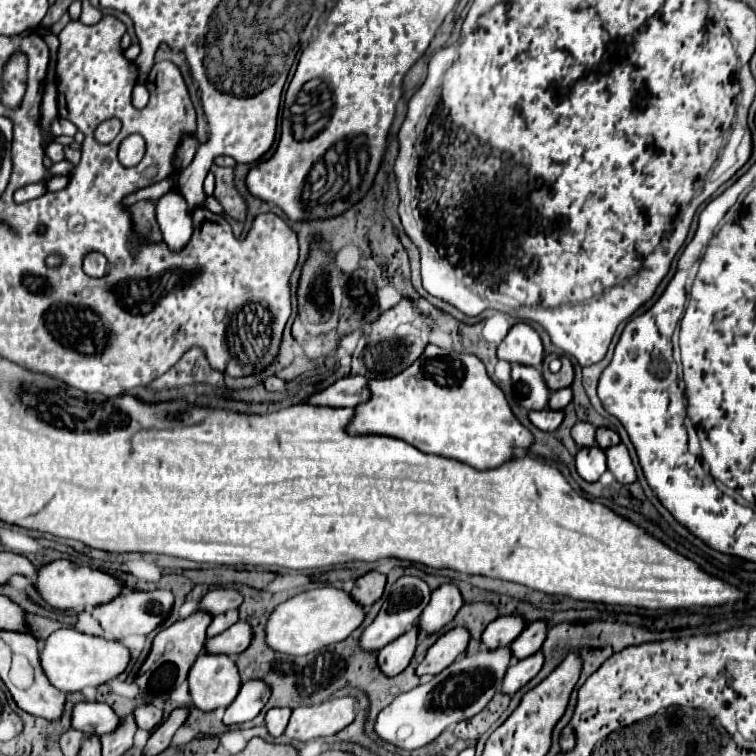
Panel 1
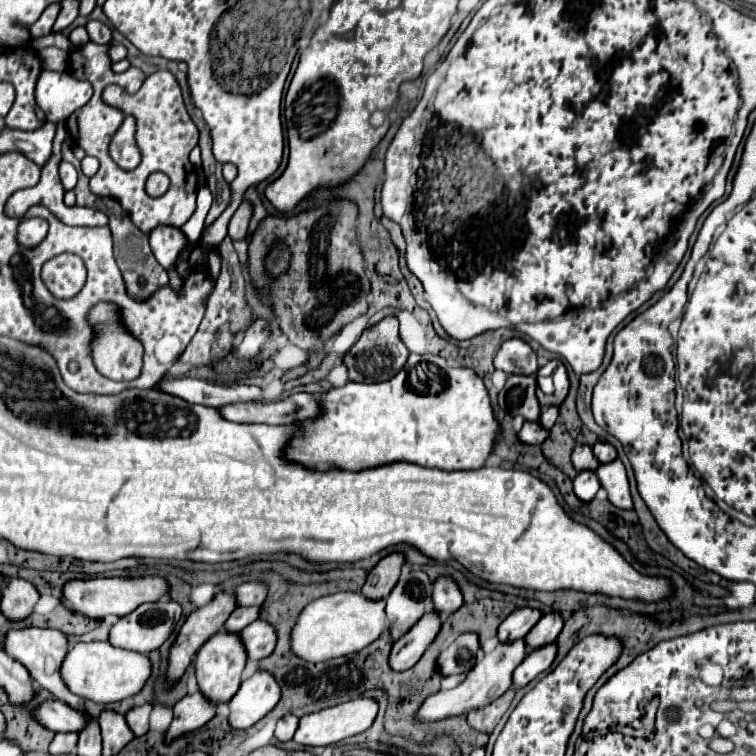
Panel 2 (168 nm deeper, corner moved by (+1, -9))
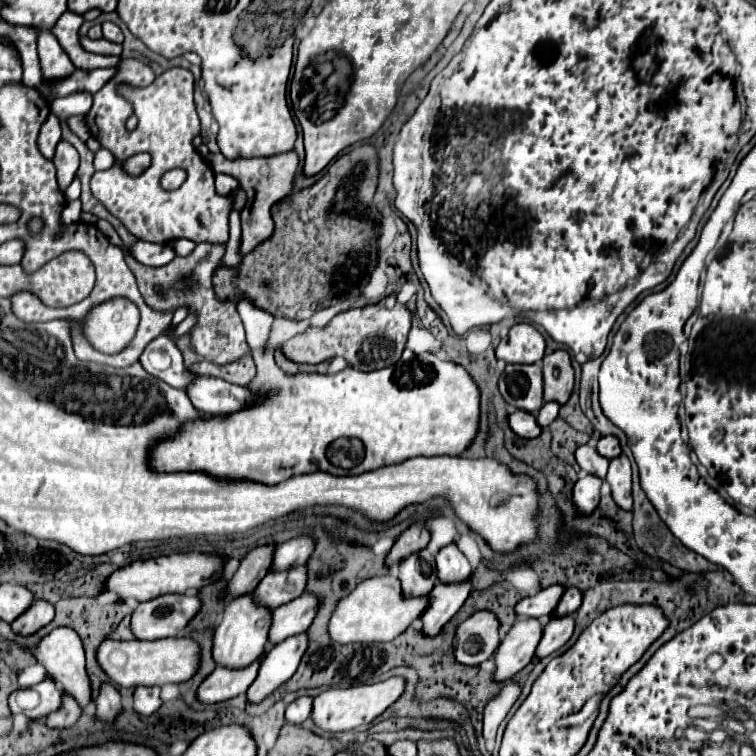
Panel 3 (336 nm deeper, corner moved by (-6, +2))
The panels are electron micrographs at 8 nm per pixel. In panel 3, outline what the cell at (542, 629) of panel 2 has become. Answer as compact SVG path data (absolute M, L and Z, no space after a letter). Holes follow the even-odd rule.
M566 588L564 596L560 598L556 610L550 614L550 618L564 618L564 616L572 616L582 604L582 592L578 588Z

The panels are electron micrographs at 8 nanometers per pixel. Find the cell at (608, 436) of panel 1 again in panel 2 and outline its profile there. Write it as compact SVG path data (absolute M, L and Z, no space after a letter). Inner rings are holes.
M597 443L597 445L593 445L593 455L599 459L599 463L611 463L617 457L615 447L609 445L609 443Z

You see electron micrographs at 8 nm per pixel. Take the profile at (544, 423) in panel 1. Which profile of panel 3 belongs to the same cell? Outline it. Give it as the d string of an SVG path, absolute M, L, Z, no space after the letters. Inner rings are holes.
M524 410L512 412L508 422L510 422L510 428L522 438L536 438L542 432L542 428L536 424L536 418L530 412L524 412Z

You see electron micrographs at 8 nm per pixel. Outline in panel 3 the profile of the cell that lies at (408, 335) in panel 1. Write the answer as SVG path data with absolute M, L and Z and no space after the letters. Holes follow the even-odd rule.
M384 300L372 306L356 308L344 314L338 314L330 320L328 326L316 328L310 326L304 334L298 334L282 344L284 354L294 362L318 364L322 360L330 360L334 356L342 356L356 370L380 370L396 364L406 346L406 338L410 332L410 312L404 304L396 302L392 308L384 306Z

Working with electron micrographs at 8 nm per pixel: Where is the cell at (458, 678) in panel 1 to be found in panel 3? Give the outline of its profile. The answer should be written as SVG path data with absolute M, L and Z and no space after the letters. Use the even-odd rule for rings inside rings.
M518 618L518 622L508 630L500 642L494 662L494 682L506 682L514 678L532 658L534 650L542 638L542 622L534 618Z

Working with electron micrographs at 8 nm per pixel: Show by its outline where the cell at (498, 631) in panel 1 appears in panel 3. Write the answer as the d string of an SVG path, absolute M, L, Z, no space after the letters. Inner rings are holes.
M548 586L544 590L540 590L536 596L532 598L524 598L516 604L516 614L518 616L526 616L526 618L542 618L548 616L548 612L552 612L560 598L564 594L562 586Z

